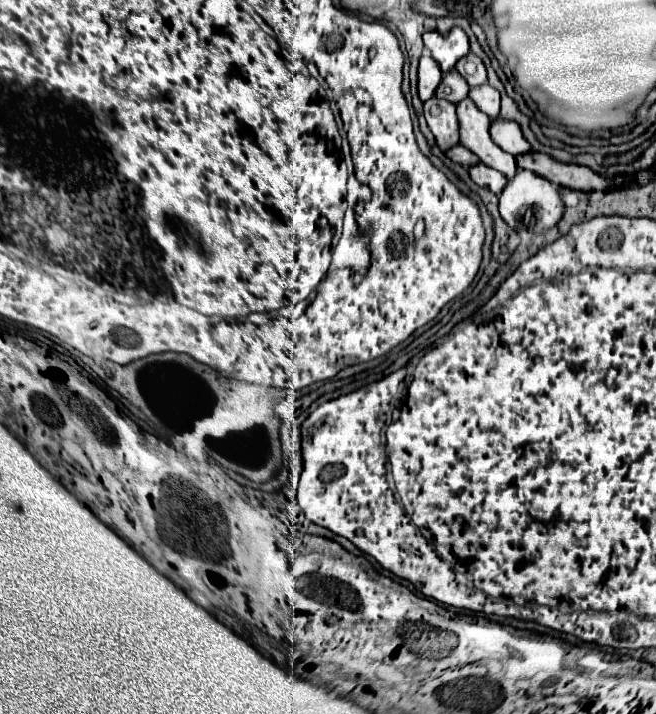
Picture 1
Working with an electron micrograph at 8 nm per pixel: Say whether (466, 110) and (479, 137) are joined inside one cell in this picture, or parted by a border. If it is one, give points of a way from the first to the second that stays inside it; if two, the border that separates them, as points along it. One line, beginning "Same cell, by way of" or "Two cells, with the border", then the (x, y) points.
Same cell, by way of (474, 122)

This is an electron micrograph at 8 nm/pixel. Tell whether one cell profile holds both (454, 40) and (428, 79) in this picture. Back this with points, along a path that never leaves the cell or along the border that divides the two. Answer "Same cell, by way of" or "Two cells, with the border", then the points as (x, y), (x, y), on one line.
Two cells, with the border (425, 49), (428, 50), (428, 52), (431, 54), (431, 57), (433, 57), (433, 59), (438, 63), (438, 66), (441, 68), (442, 74)

